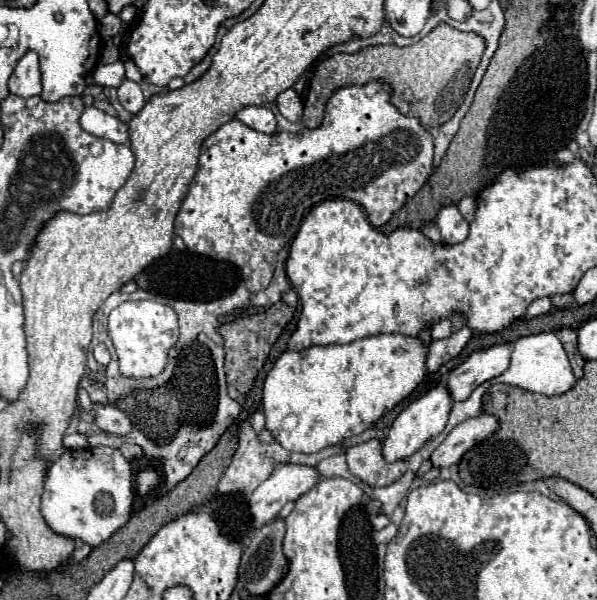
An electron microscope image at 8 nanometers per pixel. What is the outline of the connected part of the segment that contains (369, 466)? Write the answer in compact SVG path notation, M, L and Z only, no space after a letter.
M370 440L364 444L356 444L348 448L346 460L350 472L360 478L368 486L388 486L396 482L400 476L404 476L406 470L406 460L392 462L388 464L382 458L382 442L380 440Z

